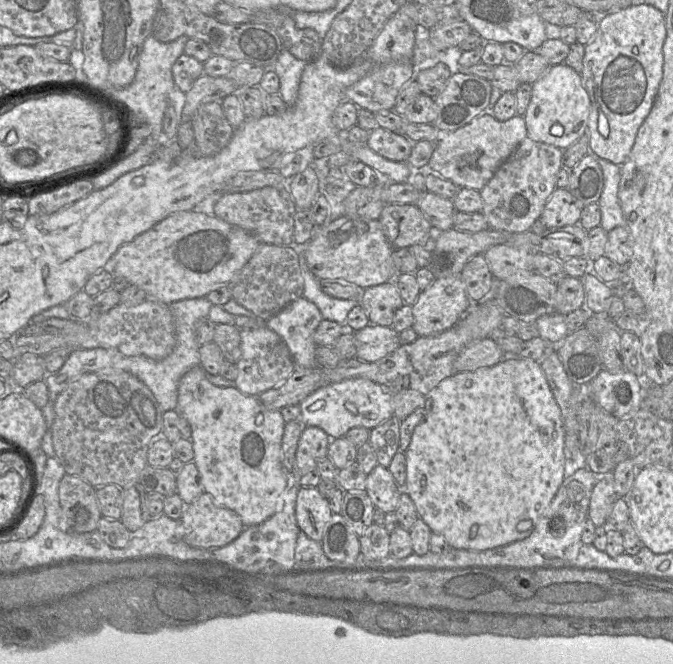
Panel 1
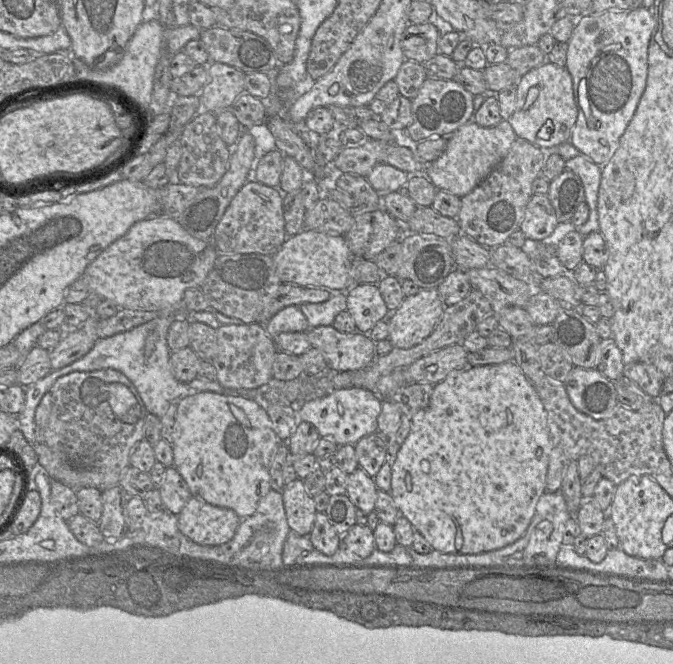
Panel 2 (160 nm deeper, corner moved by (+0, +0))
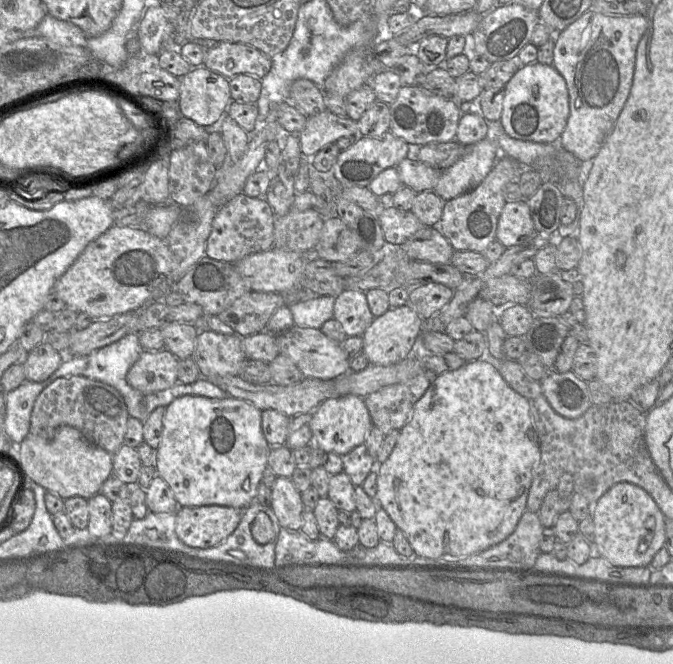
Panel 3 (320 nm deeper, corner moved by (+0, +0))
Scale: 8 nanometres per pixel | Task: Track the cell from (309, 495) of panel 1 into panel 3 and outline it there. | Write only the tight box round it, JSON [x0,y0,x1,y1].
[271,477,306,530]

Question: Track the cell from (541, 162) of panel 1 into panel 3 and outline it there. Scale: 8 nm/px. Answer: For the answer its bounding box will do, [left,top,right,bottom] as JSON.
[439,155,526,252]

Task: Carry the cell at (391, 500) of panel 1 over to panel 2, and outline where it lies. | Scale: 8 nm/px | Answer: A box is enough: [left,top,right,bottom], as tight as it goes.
[346,468,377,513]

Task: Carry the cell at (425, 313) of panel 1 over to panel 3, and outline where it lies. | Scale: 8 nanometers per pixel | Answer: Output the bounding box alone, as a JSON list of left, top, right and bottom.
[363,304,424,365]

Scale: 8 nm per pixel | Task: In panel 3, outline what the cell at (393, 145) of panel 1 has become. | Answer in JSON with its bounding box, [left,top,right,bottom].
[396,149,441,192]

